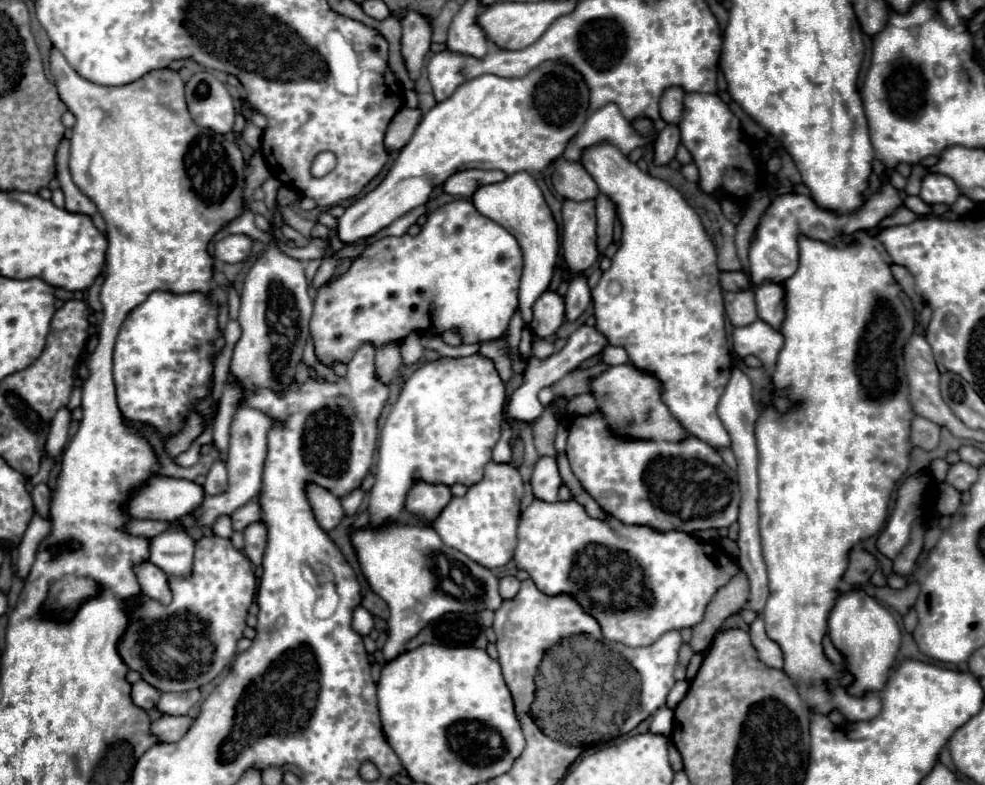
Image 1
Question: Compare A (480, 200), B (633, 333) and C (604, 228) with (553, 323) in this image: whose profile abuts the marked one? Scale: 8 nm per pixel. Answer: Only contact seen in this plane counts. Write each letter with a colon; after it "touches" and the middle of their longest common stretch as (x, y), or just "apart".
A: touches (532, 307)
B: apart
C: apart

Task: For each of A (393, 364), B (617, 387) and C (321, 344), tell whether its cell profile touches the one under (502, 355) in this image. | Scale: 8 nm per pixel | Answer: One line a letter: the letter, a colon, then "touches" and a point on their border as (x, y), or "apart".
A: apart
B: apart
C: touches (492, 338)

